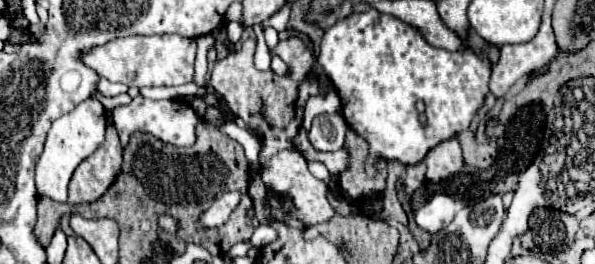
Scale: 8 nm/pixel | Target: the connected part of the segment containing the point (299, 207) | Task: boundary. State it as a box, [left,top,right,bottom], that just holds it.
[260,150,336,226]

